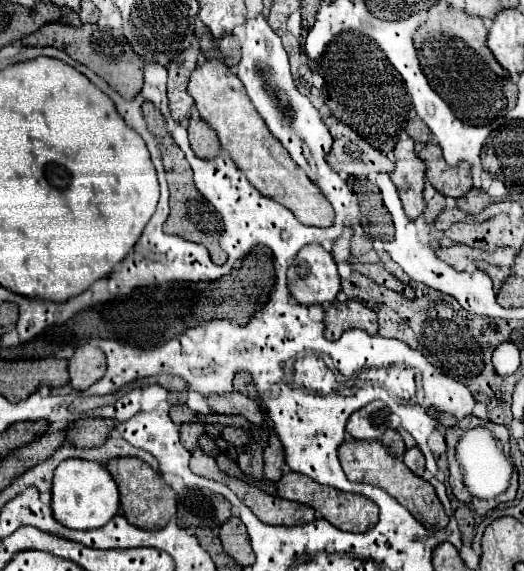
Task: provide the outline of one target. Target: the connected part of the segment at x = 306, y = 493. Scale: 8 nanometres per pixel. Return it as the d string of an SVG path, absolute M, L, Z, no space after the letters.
M286 473L278 481L278 497L288 499L288 501L296 501L302 505L310 505L326 521L330 521L334 527L338 527L342 531L350 531L350 533L364 533L364 531L372 529L378 521L378 505L374 501L370 501L368 497L344 493L344 491L334 489L334 487L324 487L324 485L312 481L306 475L300 475L300 473Z

